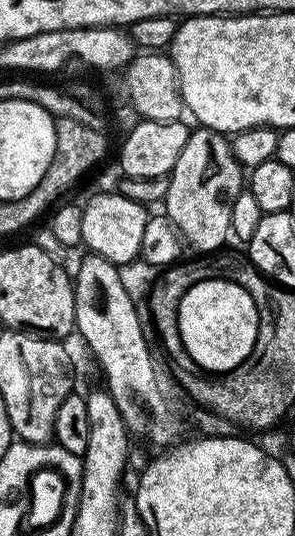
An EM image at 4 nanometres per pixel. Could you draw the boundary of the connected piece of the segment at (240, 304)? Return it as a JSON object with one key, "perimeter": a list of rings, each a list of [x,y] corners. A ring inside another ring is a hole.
{"perimeter":[[[234,280],[199,281],[179,301],[179,333],[187,353],[202,372],[232,373],[254,353],[259,334],[255,301]]]}

